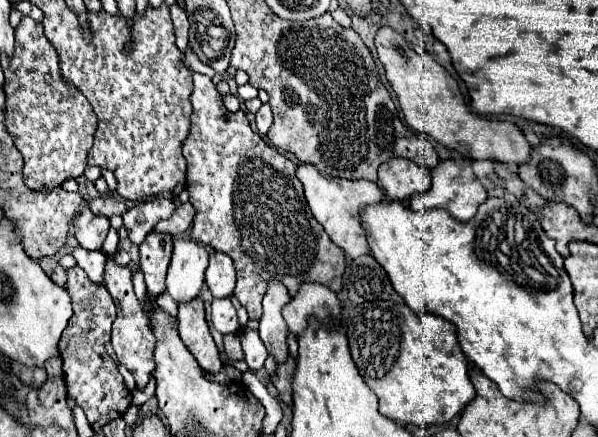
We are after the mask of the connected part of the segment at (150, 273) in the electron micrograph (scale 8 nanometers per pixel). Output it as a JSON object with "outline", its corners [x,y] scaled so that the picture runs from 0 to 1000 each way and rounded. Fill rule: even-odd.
{"outline":[[[249,533],[246,547],[232,561],[232,579],[232,616],[242,629],[246,666],[256,684],[263,684],[276,666],[276,629],[289,584],[289,542],[273,533]]]}

